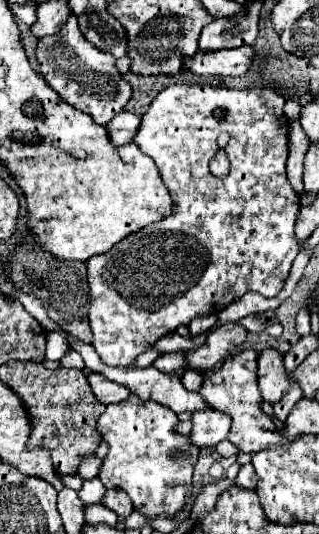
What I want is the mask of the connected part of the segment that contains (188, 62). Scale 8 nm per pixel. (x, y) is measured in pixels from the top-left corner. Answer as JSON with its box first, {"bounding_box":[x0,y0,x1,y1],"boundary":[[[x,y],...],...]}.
{"bounding_box":[183,47,253,75],"boundary":[[[235,47],[235,49],[219,49],[219,51],[199,51],[193,57],[185,57],[183,59],[183,69],[187,69],[189,73],[195,75],[241,75],[247,71],[249,63],[253,57],[253,49],[251,47]]]}

